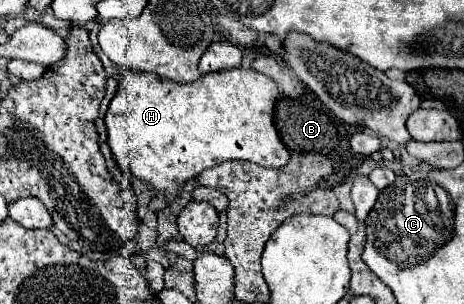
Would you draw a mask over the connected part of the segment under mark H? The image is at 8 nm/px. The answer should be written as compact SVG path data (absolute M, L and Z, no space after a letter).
M118 66L115 70L119 89L105 115L109 147L121 165L125 165L137 179L147 179L153 189L163 193L177 193L187 179L193 179L201 171L231 159L251 161L263 167L283 167L289 161L289 151L281 143L273 125L273 109L279 91L271 77L257 73L251 67L235 67L227 71L205 73L191 83L177 83L157 77L155 73L132 71Z

